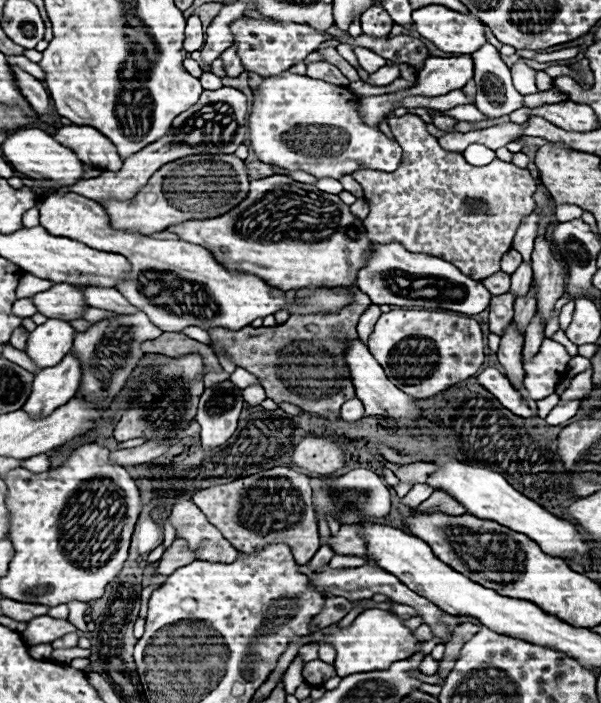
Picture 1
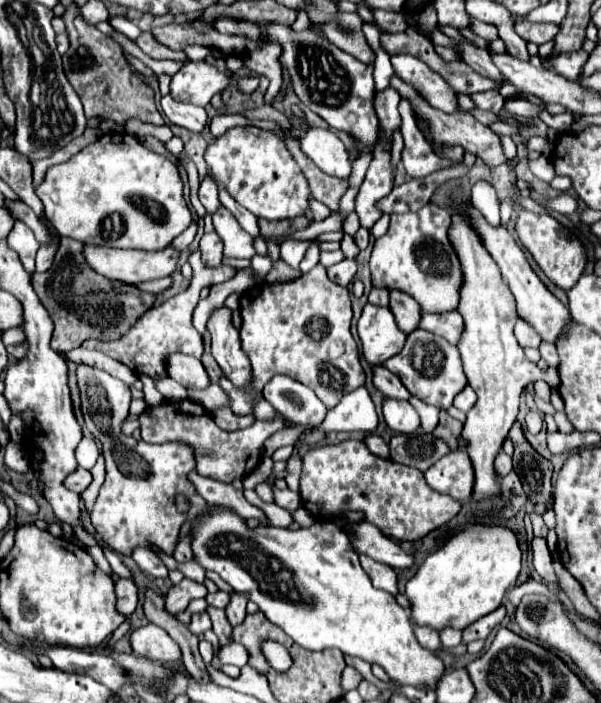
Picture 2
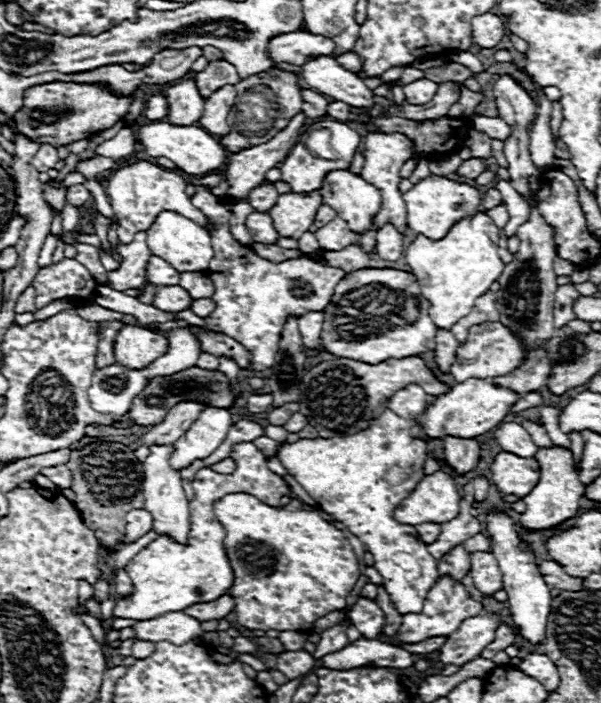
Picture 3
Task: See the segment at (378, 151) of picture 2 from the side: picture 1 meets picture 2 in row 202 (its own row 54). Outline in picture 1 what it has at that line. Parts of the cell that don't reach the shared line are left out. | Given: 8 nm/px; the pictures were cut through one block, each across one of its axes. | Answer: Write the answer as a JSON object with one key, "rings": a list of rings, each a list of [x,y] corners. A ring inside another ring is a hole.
{"rings":[[[356,46],[356,48],[354,48],[354,54],[356,54],[356,58],[358,58],[360,66],[362,66],[366,72],[370,72],[370,74],[374,74],[378,68],[386,66],[386,60],[384,60],[382,56],[374,54],[374,52],[372,52],[372,50],[368,50],[368,48]]]}

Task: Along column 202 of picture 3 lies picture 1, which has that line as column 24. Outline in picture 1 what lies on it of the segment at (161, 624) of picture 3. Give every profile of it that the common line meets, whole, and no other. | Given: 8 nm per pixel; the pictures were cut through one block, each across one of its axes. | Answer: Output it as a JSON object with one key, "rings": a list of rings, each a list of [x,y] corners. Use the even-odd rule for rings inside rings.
{"rings":[[[36,616],[28,622],[28,628],[22,634],[26,636],[26,644],[34,646],[34,644],[52,642],[56,638],[70,634],[70,632],[78,632],[78,628],[74,624],[70,624],[68,620],[56,620],[50,616]]]}

